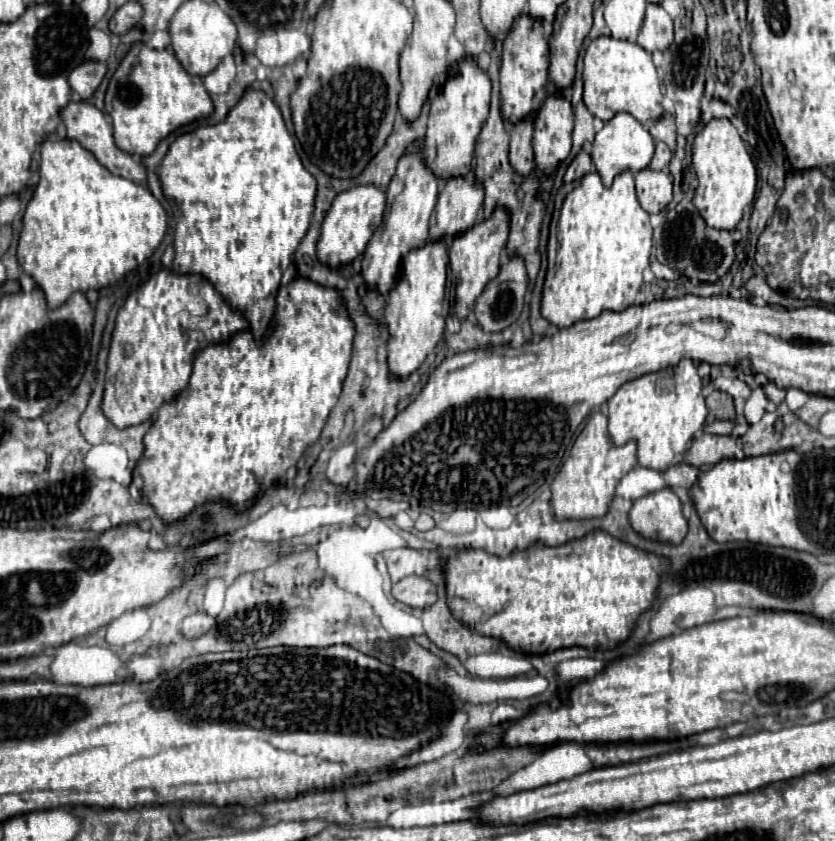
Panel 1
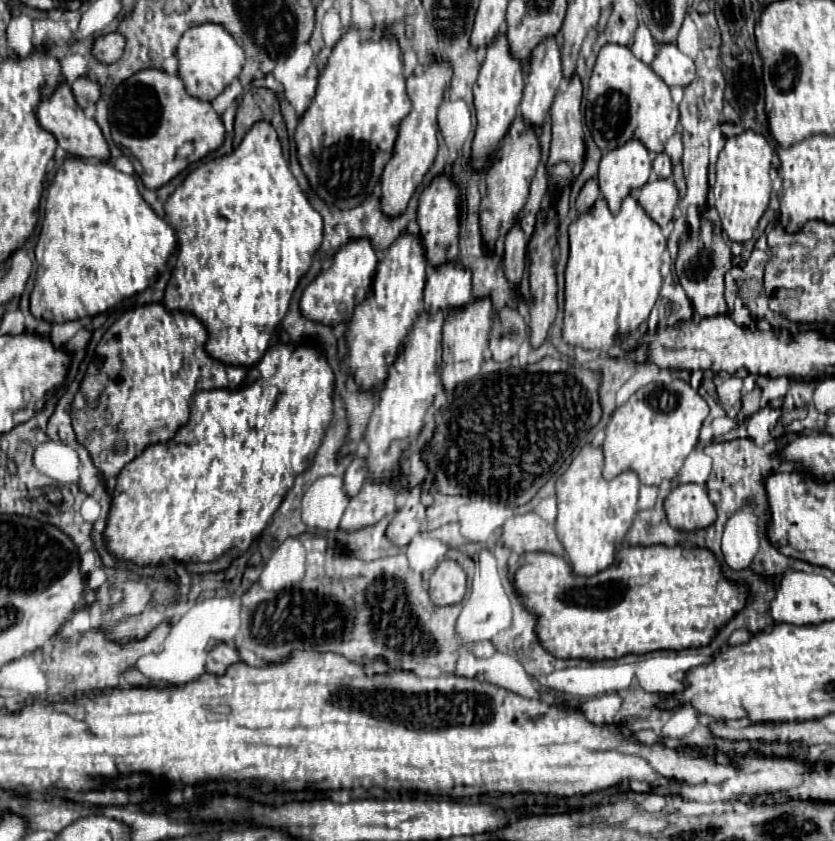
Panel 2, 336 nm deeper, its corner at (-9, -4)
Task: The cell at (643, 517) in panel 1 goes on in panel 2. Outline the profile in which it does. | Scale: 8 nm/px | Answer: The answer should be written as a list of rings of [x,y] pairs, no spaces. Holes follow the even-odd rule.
[[[686,483],[672,489],[664,501],[664,507],[674,529],[706,529],[716,521],[716,507],[708,499],[706,487],[698,483]]]

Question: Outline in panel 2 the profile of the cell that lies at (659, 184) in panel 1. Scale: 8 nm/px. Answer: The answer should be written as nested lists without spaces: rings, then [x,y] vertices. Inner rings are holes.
[[[650,179],[638,193],[638,203],[646,215],[660,227],[672,221],[672,211],[678,203],[678,189],[672,179]]]

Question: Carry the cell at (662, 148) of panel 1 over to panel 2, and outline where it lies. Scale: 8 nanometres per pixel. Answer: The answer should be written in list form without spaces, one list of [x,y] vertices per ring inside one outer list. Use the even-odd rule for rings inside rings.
[[[658,153],[654,155],[652,159],[652,171],[656,177],[660,179],[668,179],[672,175],[672,163],[670,163],[670,157],[666,153]]]

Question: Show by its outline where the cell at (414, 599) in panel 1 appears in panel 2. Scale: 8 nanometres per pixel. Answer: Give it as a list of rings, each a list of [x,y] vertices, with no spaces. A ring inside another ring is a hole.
[[[444,559],[430,581],[430,599],[436,605],[460,603],[466,593],[466,573],[454,559]]]

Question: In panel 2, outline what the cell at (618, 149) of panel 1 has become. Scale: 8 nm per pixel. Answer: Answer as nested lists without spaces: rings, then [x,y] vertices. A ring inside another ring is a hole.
[[[636,139],[602,157],[598,169],[598,185],[614,215],[620,211],[622,199],[648,181],[650,171],[652,161],[648,149]]]

